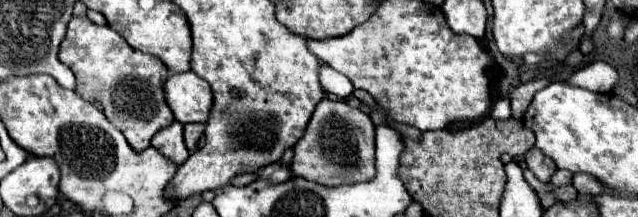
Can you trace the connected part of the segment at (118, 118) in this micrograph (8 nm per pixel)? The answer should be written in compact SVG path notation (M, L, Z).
M73 16L61 42L59 58L75 74L75 92L87 102L99 102L107 120L123 132L135 152L143 152L151 138L175 120L163 98L163 82L169 76L165 64L151 54L133 50L109 26L97 26L87 16Z

